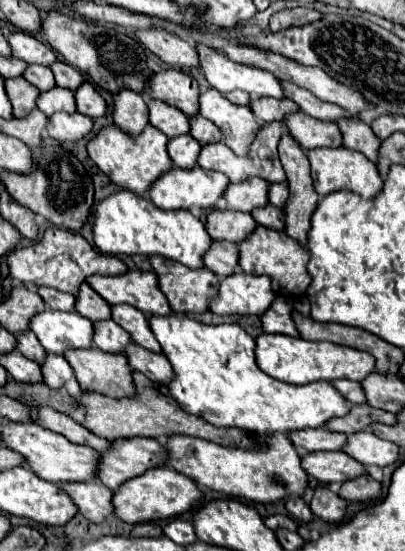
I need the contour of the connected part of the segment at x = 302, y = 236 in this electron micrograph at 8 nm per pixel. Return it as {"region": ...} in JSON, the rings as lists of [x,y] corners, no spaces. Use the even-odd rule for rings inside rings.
{"region":[[[288,133],[282,135],[278,151],[290,187],[290,197],[282,209],[286,221],[284,231],[288,237],[296,239],[302,247],[306,247],[310,217],[318,205],[318,193],[314,191],[310,177],[310,163],[300,145]]]}

